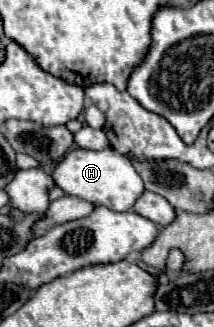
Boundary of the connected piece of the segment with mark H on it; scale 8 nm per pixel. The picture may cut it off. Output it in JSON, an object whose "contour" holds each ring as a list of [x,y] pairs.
{"contour":[[[113,147],[103,151],[87,151],[87,149],[71,149],[53,169],[51,173],[57,187],[61,187],[67,195],[81,197],[93,205],[105,205],[113,211],[129,211],[137,197],[143,193],[143,181],[133,169],[129,157],[117,153]]]}

